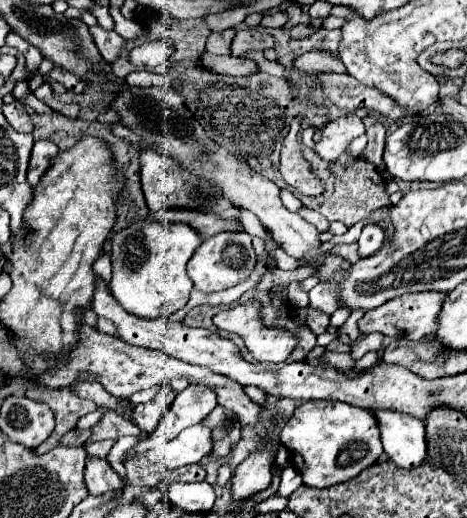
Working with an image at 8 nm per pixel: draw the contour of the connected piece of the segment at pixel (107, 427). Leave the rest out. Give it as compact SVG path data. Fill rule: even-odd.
M105 409L105 415L103 415L103 421L99 425L95 425L95 429L91 429L91 439L89 441L95 441L95 439L117 439L117 437L123 437L123 435L133 435L137 439L141 439L141 429L135 427L133 423L121 419L115 411L109 411Z

